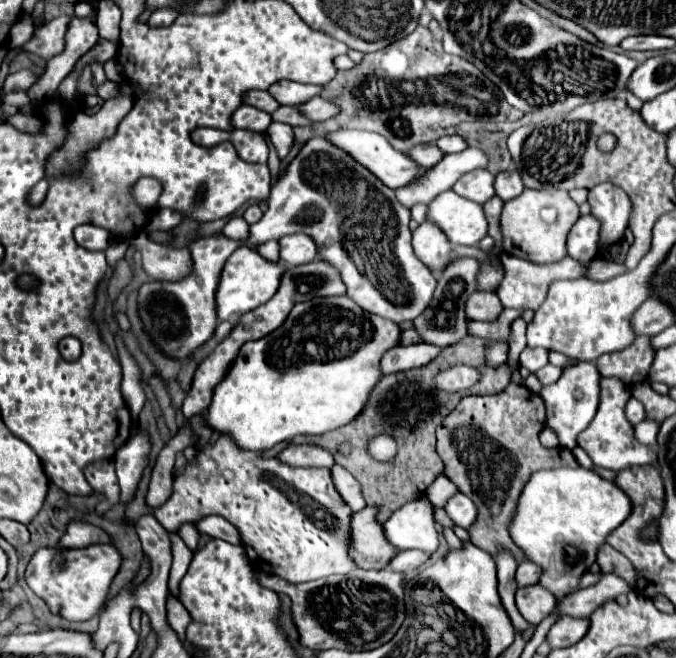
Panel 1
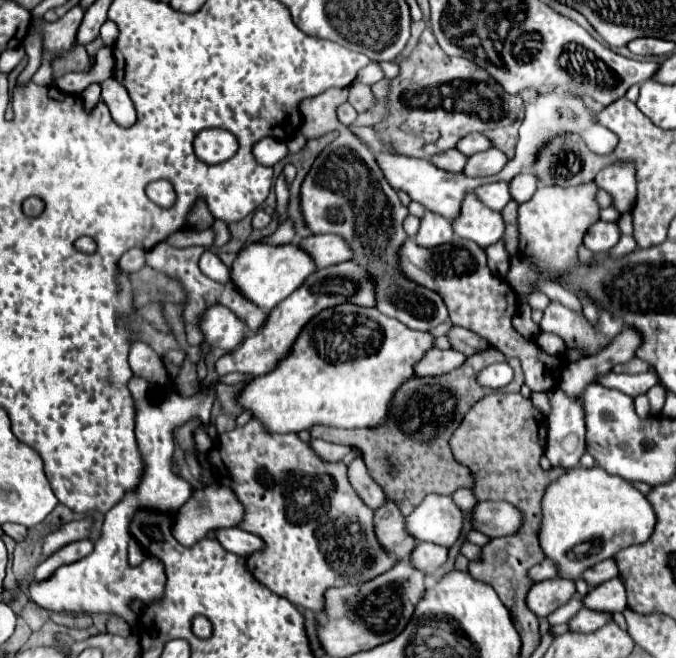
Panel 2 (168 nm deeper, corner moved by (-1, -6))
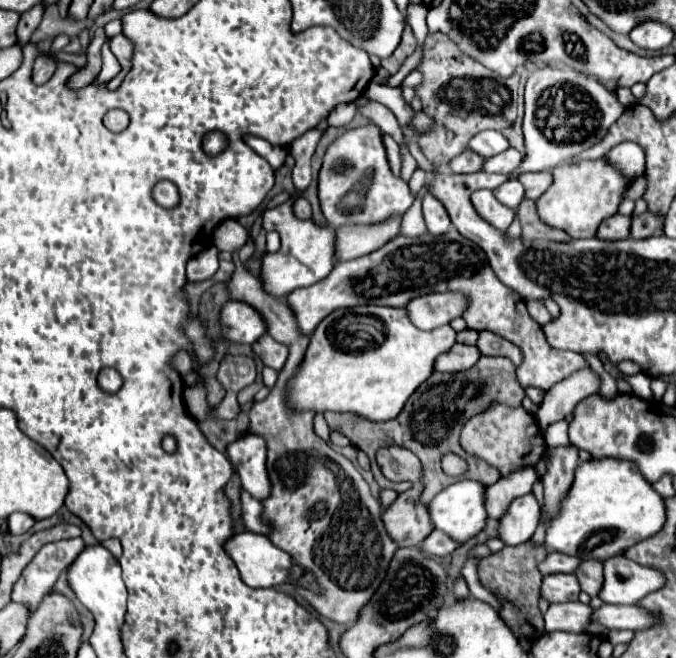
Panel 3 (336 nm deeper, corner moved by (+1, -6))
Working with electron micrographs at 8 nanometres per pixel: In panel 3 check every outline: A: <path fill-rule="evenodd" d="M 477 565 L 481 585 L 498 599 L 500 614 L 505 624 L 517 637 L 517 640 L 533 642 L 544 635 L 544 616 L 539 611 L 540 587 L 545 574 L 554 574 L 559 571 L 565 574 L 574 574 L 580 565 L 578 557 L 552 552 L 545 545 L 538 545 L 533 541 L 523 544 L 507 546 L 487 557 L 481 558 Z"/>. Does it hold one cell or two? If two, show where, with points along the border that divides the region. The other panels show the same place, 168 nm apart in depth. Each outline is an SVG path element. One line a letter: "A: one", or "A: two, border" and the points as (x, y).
A: two, border (549, 551), (545, 558), (537, 565), (537, 569), (542, 576)

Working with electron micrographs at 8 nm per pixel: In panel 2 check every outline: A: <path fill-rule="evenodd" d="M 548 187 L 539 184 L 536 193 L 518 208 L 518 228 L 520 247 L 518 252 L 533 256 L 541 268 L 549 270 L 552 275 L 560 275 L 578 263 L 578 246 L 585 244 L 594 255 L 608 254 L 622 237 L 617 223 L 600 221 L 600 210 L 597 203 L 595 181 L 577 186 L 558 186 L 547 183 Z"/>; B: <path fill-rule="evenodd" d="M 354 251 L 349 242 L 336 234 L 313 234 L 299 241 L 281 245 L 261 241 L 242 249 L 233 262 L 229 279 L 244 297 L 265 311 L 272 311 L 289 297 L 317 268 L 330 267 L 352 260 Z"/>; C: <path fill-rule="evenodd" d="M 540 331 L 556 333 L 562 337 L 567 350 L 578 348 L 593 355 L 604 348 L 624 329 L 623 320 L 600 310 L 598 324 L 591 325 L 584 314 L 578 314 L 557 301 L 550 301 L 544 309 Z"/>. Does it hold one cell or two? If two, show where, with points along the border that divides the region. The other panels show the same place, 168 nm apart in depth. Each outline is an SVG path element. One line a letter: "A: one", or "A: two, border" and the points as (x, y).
A: two, border (599, 221), (594, 223), (584, 234), (583, 243)
B: two, border (298, 241), (297, 243), (314, 260), (318, 267)
C: one

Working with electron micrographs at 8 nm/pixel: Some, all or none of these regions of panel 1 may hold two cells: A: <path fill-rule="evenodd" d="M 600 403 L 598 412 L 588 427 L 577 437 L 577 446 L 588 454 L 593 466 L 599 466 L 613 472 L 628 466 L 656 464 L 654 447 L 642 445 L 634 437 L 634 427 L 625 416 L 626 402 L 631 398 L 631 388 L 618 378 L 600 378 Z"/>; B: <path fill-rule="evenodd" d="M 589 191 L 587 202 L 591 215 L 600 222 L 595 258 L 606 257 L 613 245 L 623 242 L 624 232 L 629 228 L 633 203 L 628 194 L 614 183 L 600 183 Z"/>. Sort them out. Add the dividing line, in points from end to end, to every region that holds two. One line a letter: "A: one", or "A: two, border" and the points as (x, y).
A: one
B: one

